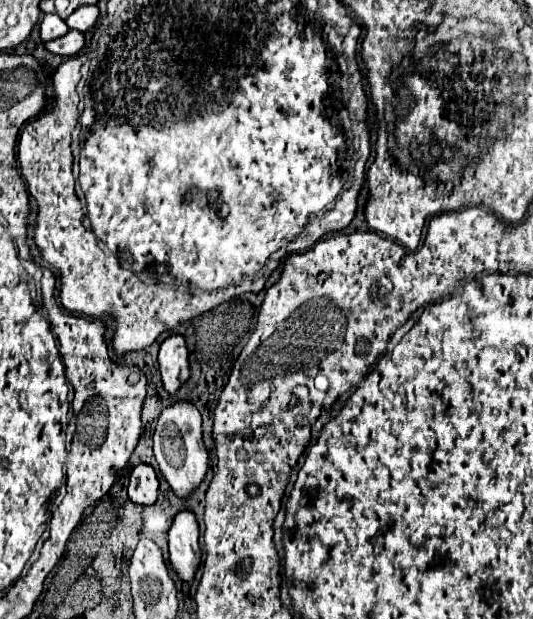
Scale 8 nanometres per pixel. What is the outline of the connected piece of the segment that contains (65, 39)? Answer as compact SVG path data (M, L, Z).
M69 31L67 35L45 43L45 47L57 55L77 55L83 49L83 45L85 45L85 35L79 31Z

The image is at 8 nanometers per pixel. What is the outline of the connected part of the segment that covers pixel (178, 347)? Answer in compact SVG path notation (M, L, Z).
M171 333L159 351L159 373L163 379L163 387L169 393L175 393L189 379L189 361L185 337L181 333Z

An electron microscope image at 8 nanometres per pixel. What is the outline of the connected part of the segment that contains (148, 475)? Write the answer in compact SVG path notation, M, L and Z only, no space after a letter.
M141 463L131 471L131 479L129 479L131 501L139 505L151 505L157 499L157 489L159 489L159 479L151 465Z

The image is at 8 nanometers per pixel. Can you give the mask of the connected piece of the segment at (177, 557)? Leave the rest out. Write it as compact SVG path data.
M181 509L173 517L173 525L169 529L169 555L177 575L183 581L191 581L201 561L201 549L199 525L195 513L189 509Z

